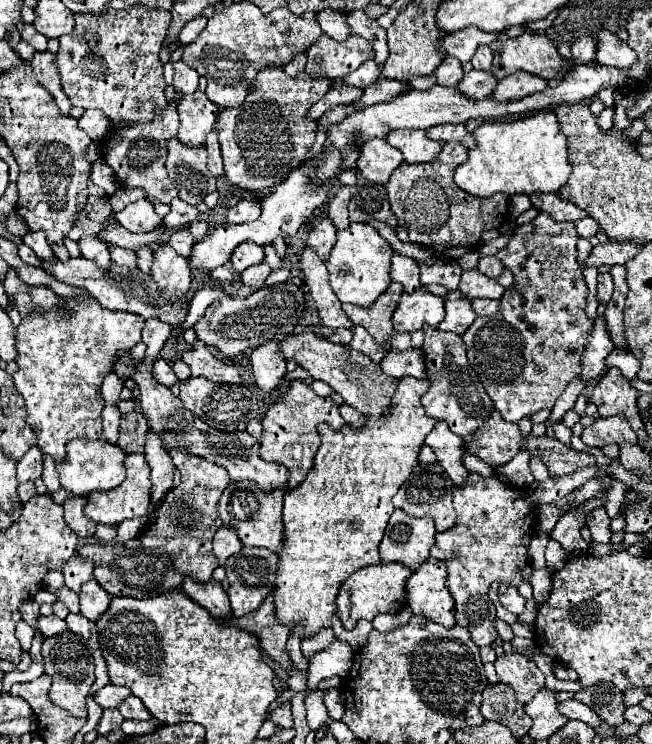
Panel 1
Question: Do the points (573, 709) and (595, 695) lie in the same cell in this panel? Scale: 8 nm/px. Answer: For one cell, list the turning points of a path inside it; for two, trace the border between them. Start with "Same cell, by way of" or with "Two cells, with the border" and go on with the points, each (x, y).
Two cells, with the border (574, 698), (582, 701), (595, 711), (603, 720), (603, 724)

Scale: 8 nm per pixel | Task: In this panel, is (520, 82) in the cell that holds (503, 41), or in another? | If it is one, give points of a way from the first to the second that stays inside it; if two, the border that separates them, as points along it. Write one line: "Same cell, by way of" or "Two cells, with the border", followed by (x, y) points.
Two cells, with the border (500, 80), (503, 80), (507, 75), (515, 74), (517, 71), (527, 71), (527, 73), (532, 73), (549, 80)

